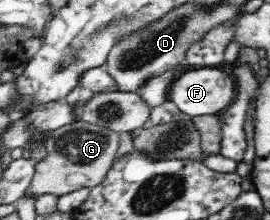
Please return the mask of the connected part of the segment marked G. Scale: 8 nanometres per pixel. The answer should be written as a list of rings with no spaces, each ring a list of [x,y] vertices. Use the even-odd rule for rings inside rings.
[[[80,119],[72,126],[63,126],[49,132],[41,143],[46,155],[35,164],[35,173],[27,195],[51,193],[61,197],[84,187],[91,189],[105,179],[105,174],[109,173],[114,164],[113,159],[118,158],[116,151],[120,146],[120,134]]]

